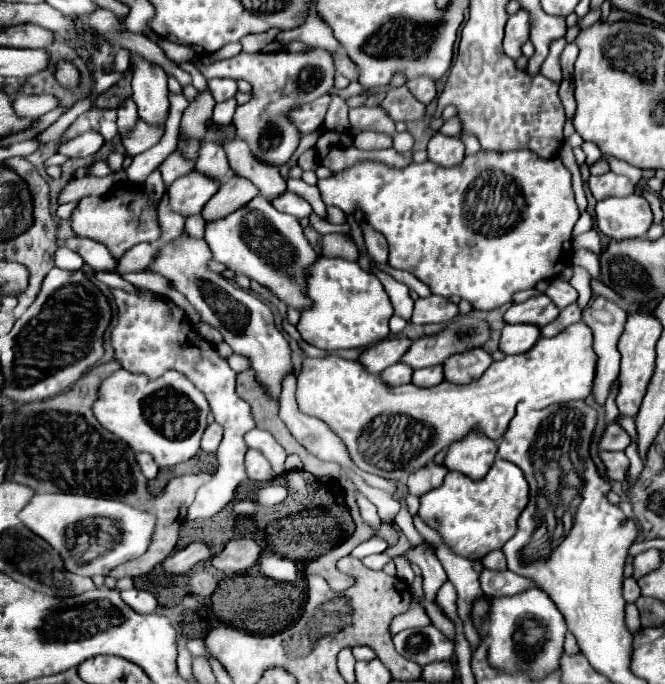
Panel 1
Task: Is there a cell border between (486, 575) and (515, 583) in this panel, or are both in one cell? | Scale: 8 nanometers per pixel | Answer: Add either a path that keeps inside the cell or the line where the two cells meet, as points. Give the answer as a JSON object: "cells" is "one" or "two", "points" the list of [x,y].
{"cells":"one","points":[[509,576]]}

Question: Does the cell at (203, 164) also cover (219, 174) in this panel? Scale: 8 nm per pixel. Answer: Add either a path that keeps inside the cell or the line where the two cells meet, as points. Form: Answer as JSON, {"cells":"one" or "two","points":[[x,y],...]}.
{"cells":"one","points":[[211,166]]}

